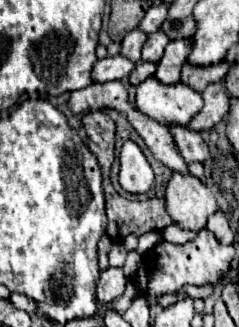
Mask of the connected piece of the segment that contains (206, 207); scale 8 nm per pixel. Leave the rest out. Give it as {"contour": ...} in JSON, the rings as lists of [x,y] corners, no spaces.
{"contour":[[[174,172],[166,186],[166,208],[172,220],[184,230],[202,230],[212,212],[218,210],[216,198],[196,176]]]}

